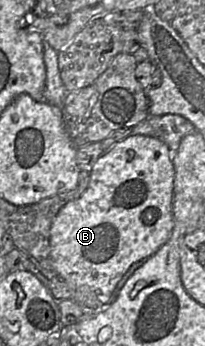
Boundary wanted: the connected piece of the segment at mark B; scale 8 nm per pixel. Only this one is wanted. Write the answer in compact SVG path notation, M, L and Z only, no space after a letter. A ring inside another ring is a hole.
M130 135L104 151L90 171L85 192L60 209L50 230L50 256L57 276L72 289L87 287L97 296L110 297L133 263L153 256L167 242L174 227L172 154L157 137Z

